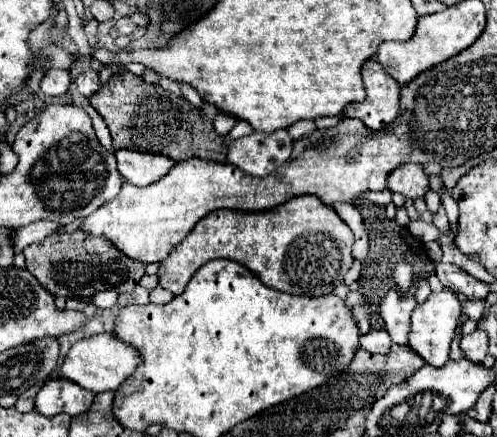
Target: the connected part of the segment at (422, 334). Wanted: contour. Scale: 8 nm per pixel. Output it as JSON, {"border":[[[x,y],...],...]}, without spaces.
{"border":[[[443,289],[439,293],[431,293],[423,303],[417,303],[411,315],[411,333],[409,333],[409,345],[425,357],[425,361],[433,367],[441,367],[449,361],[451,351],[451,339],[455,337],[457,327],[467,319],[461,309],[461,301],[457,299],[455,291]]]}

